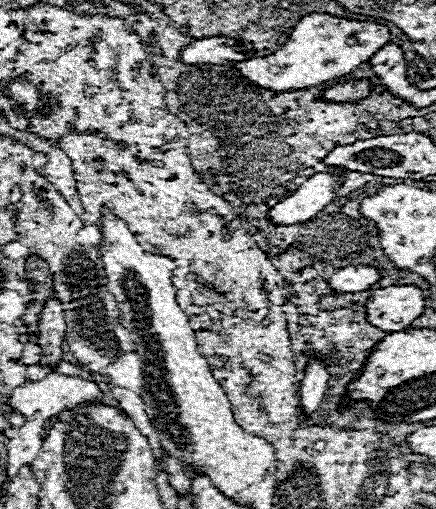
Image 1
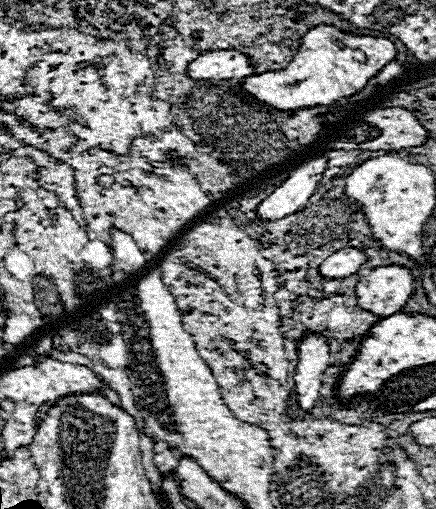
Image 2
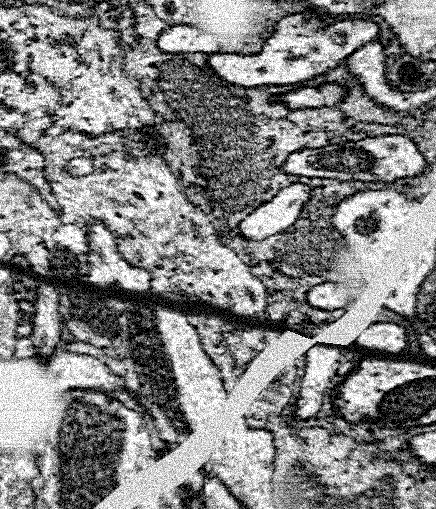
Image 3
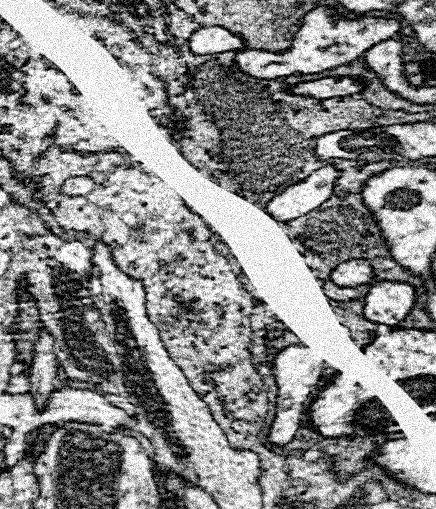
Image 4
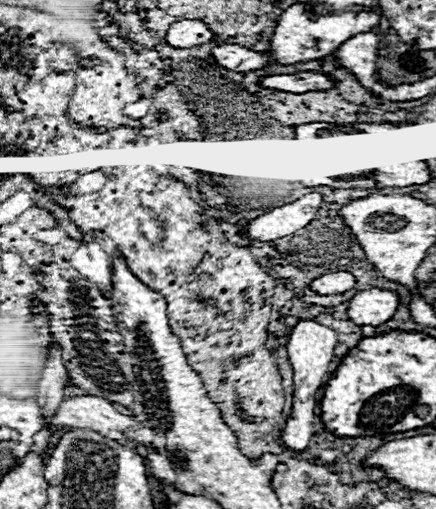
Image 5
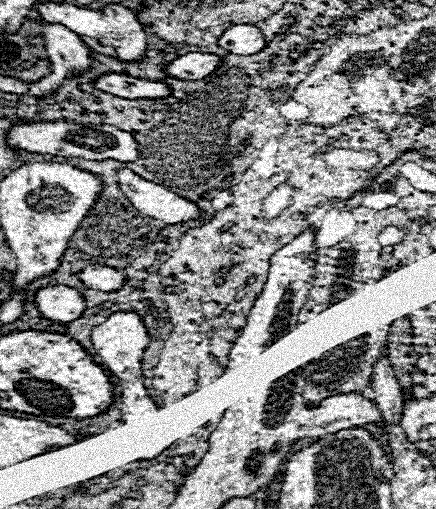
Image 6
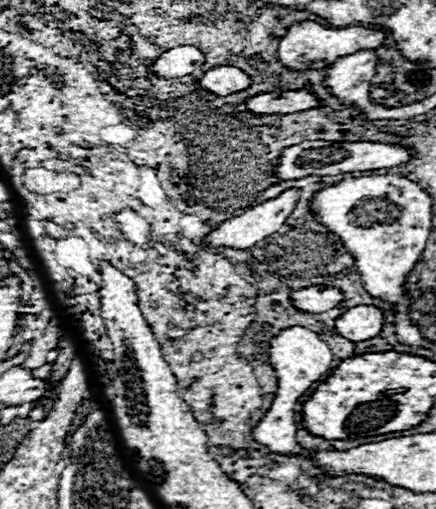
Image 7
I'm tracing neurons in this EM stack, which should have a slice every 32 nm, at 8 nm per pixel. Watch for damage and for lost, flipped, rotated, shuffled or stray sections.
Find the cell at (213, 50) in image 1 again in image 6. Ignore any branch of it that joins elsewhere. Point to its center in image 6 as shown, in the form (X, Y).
(244, 39)

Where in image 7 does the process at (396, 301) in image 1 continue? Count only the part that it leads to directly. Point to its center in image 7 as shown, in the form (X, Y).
(361, 324)

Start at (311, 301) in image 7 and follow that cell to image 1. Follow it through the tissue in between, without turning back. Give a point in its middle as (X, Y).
(354, 279)

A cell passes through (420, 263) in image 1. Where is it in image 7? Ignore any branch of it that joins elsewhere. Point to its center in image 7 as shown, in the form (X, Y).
(388, 223)

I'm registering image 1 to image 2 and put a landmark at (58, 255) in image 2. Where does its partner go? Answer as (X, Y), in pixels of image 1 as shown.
(52, 241)

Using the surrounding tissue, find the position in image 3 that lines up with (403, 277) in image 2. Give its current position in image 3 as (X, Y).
(402, 332)

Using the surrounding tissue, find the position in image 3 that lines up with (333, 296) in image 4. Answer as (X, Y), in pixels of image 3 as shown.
(306, 319)

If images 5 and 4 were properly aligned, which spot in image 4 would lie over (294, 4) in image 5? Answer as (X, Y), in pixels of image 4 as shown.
(316, 8)

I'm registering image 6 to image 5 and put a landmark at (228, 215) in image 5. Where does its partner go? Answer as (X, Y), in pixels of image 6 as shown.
(203, 195)

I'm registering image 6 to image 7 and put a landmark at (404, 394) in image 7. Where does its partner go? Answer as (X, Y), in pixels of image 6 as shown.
(18, 375)

